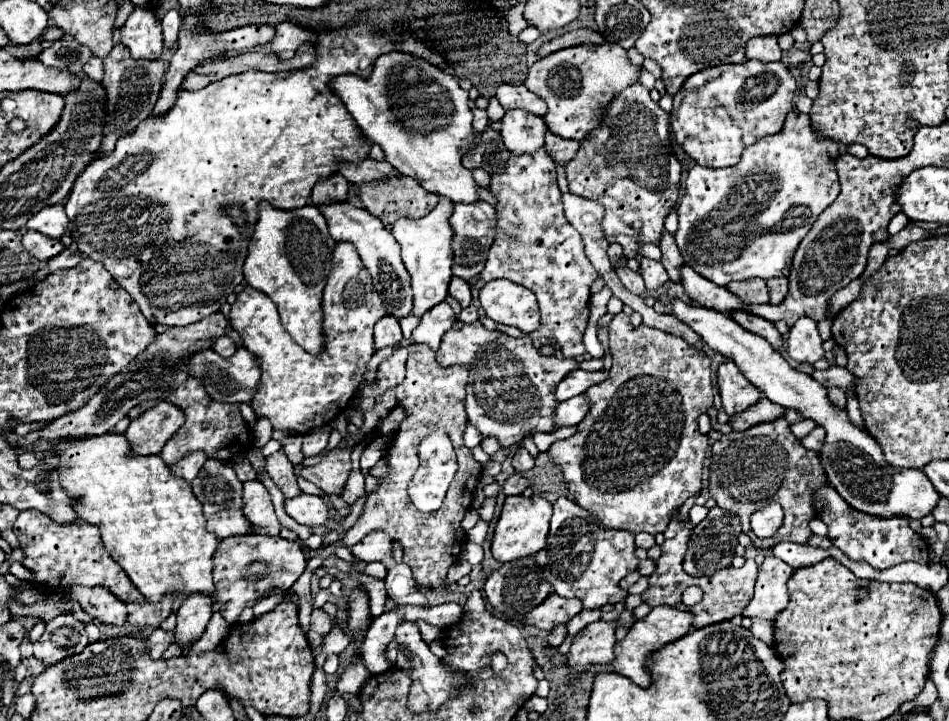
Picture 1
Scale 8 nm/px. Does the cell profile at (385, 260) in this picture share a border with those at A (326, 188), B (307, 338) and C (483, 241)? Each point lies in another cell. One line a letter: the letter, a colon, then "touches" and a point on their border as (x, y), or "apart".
A: touches (332, 201)
B: touches (326, 224)
C: apart

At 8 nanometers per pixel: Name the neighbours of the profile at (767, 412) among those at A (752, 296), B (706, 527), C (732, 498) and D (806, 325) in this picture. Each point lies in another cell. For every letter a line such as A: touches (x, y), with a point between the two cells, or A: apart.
A: apart
B: apart
C: touches (757, 424)
D: apart

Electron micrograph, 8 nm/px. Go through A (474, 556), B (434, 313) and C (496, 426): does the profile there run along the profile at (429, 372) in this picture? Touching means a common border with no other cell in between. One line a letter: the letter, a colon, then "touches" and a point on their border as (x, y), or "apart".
A: touches (461, 550)
B: touches (425, 345)
C: touches (465, 386)

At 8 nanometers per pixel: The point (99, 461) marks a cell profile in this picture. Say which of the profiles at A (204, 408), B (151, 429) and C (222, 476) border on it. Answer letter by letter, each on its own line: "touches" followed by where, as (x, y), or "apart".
A: touches (163, 460)
B: touches (137, 454)
C: touches (203, 513)

